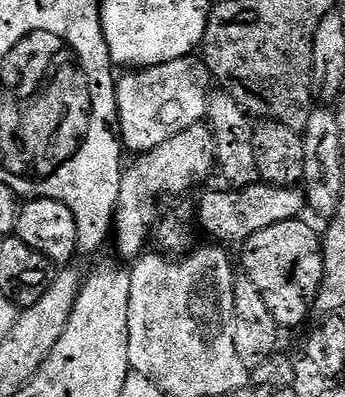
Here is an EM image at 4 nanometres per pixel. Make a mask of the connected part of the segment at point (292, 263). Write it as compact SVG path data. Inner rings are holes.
M302 218L281 221L281 225L269 225L269 229L261 229L261 233L253 233L241 245L243 251L242 274L265 297L265 305L269 313L273 313L273 321L277 321L280 329L299 327L307 319L307 314L312 314L315 298L319 296L319 286L323 280L323 253L321 250L321 235L314 231L309 224L303 223Z

